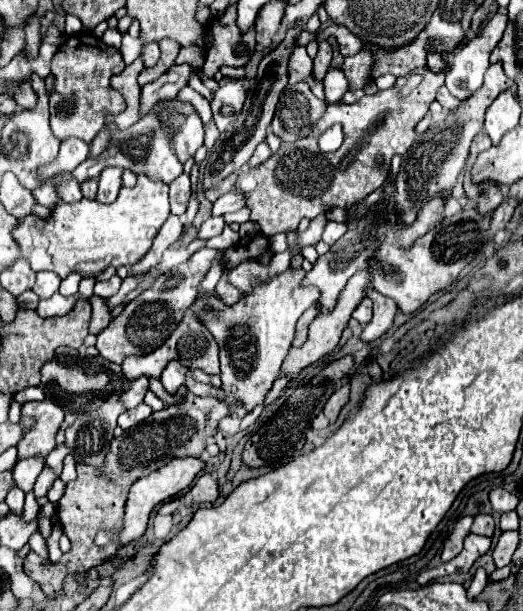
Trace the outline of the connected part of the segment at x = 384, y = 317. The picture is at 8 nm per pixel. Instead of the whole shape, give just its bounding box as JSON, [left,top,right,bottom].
[362,288,398,342]

